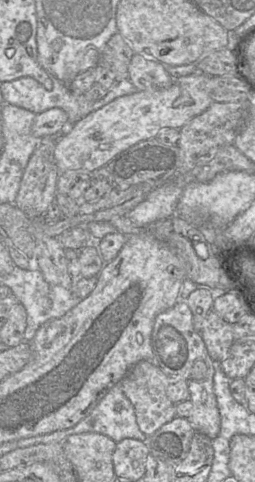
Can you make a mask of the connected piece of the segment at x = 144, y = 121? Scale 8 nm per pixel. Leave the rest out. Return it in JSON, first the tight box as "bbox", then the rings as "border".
{"bbox":[54,73,213,174],"border":[[[205,73],[181,76],[168,88],[136,91],[91,112],[75,123],[69,134],[56,139],[54,159],[59,171],[91,174],[133,145],[155,138],[161,129],[182,128],[213,103],[208,93],[209,80]]]}

